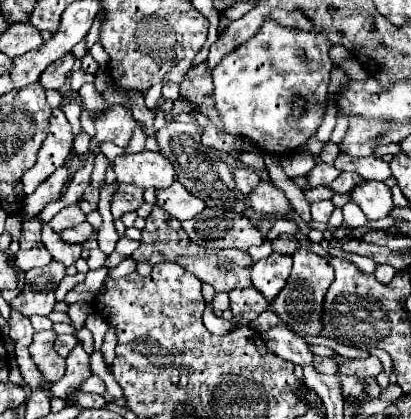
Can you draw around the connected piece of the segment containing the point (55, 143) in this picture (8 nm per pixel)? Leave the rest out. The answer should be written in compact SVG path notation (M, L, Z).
M53 108L51 122L49 122L49 134L39 150L37 164L31 170L27 170L21 178L27 196L33 194L33 190L41 182L45 182L45 178L49 178L49 174L53 174L53 170L57 170L57 166L65 164L65 158L71 148L73 148L71 126L69 126L65 114L59 108Z

